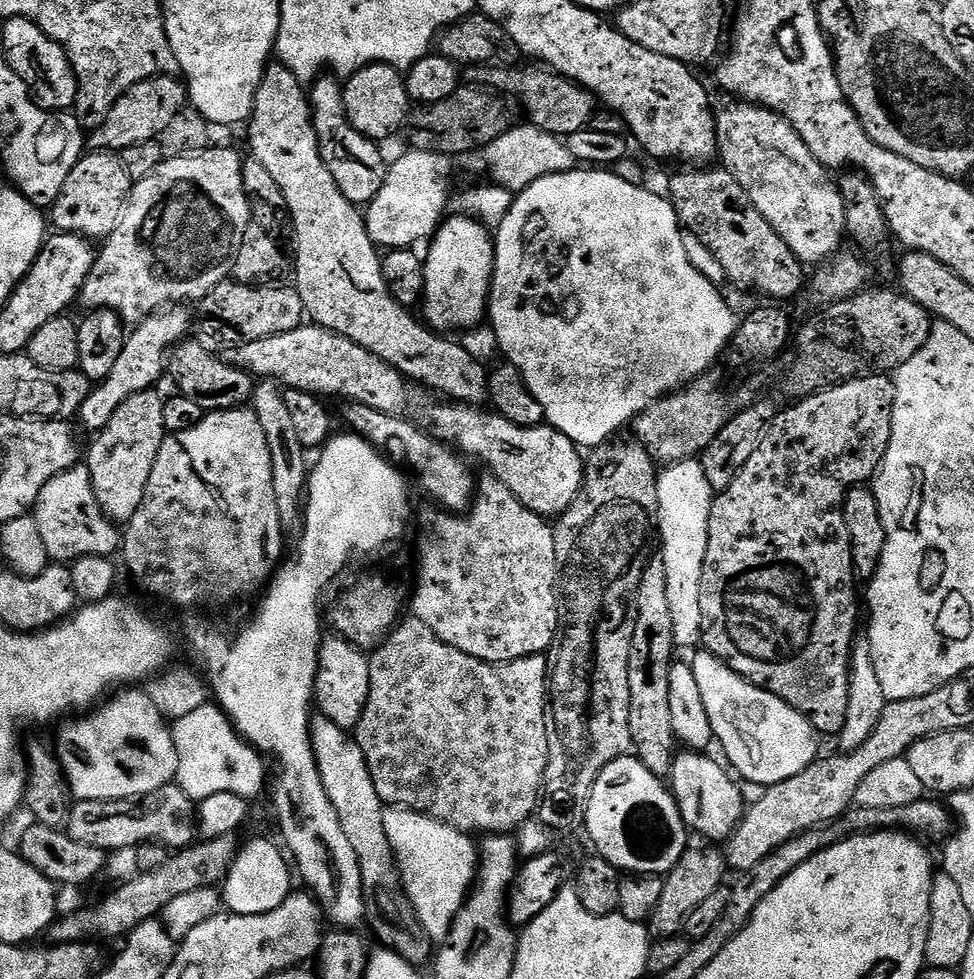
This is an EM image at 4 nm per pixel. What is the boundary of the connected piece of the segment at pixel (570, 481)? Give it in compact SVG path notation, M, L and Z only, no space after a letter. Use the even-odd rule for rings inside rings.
M455 402L440 403L444 404L432 404L424 412L422 424L428 435L449 446L455 446L465 457L477 456L488 467L485 469L491 475L497 476L512 491L514 498L518 498L518 502L525 504L531 512L545 518L559 518L572 505L574 498L578 498L584 485L586 460L581 449L577 448L574 442L570 442L566 434L547 426L527 428L516 425L499 414L483 412L485 409L480 406Z

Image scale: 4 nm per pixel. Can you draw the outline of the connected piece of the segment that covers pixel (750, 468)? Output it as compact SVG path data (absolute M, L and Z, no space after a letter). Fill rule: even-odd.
M873 374L848 380L845 384L835 384L813 396L797 399L788 409L781 411L771 421L766 438L750 462L730 482L728 489L719 493L712 501L710 526L708 527L708 545L706 562L702 574L702 644L707 651L713 652L718 659L726 662L734 674L746 678L754 686L782 698L798 714L802 714L815 726L817 733L840 733L846 726L846 708L850 706L850 670L852 669L852 649L858 639L856 627L862 624L862 600L856 597L858 577L852 564L852 544L848 540L848 527L844 524L844 495L851 488L867 485L880 471L890 446L892 429L892 403L896 393L896 382L891 375Z

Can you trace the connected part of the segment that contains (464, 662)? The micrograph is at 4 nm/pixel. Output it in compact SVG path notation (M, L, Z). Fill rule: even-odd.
M408 614L397 623L390 635L384 639L383 644L371 653L368 665L370 666L370 694L366 702L366 710L362 714L358 726L354 729L354 739L356 745L359 746L362 750L362 754L366 758L366 766L370 770L370 778L374 782L374 790L378 790L378 798L381 804L394 808L408 808L411 812L420 812L423 816L431 818L431 820L448 824L451 828L456 828L460 832L467 832L469 834L477 834L476 832L480 832L479 834L512 834L516 832L514 830L519 824L526 823L531 816L533 819L534 813L537 811L540 803L540 789L544 782L544 771L548 765L548 730L550 720L546 715L546 701L548 698L548 682L550 679L550 660L547 655L541 654L538 656L518 658L517 660L511 660L509 664L487 664L478 658L470 658L470 654L462 654L462 650L458 650L454 646L446 646L446 642L442 642L442 638L438 638L434 634L434 630L430 630L430 626L426 626L426 622L422 622L417 616Z

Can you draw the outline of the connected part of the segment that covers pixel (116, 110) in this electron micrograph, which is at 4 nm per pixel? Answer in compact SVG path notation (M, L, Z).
M151 76L149 80L138 82L133 88L124 92L122 98L118 98L118 102L110 110L108 117L97 128L91 129L91 147L96 150L119 154L130 146L138 146L147 140L157 139L162 134L162 130L166 130L166 126L173 120L174 114L178 114L183 108L189 107L189 104L188 90L183 79L176 76Z

